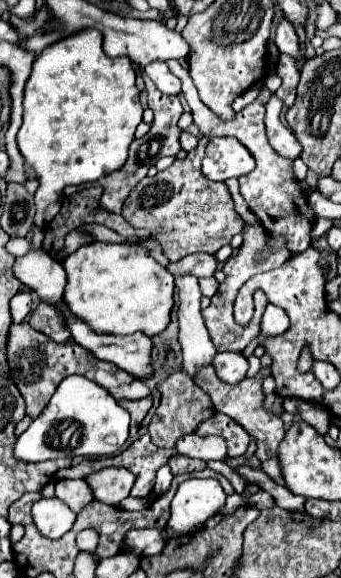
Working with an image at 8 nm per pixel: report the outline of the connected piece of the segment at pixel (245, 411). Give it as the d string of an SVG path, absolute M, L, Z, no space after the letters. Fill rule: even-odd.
M206 366L206 370L202 370L202 374L198 374L198 386L202 390L206 390L212 398L212 404L218 412L228 414L230 418L234 418L238 424L244 426L244 430L256 438L258 450L256 456L262 462L262 470L276 482L276 484L284 484L284 476L282 476L282 468L280 468L280 460L278 460L278 446L284 438L284 422L274 416L272 412L262 408L262 400L264 400L264 392L262 392L262 378L270 374L270 368L262 368L254 378L244 378L238 384L226 384L222 380L218 380L214 366Z

